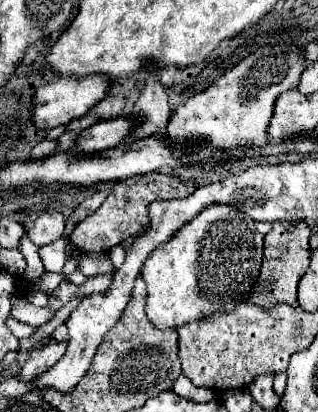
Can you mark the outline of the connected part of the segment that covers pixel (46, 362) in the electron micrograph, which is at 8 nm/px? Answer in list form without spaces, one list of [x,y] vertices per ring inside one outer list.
[[[48,341],[44,347],[34,349],[18,378],[21,381],[32,381],[32,377],[38,377],[40,373],[44,373],[44,369],[50,369],[66,353],[66,347],[66,341]]]

